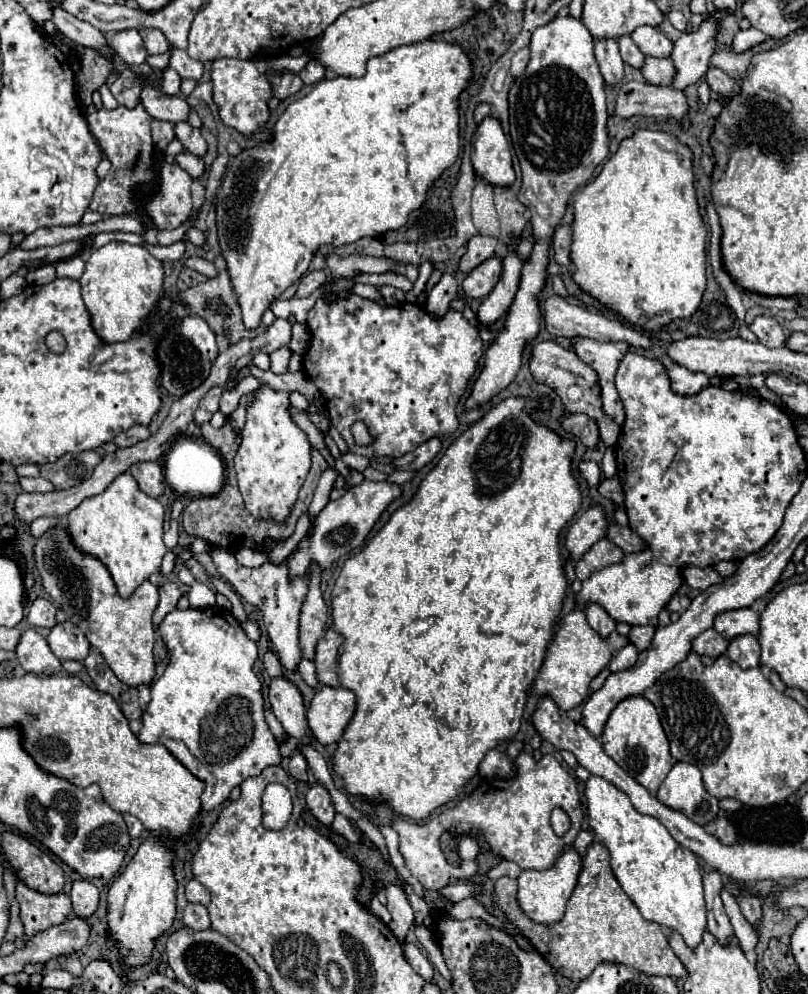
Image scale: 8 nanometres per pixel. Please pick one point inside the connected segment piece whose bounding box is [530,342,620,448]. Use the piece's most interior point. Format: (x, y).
(550, 364)

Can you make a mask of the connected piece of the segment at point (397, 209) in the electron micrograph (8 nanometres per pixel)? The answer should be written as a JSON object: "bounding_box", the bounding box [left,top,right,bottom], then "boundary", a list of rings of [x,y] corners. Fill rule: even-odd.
{"bounding_box":[216,40,472,328],"boundary":[[[424,40],[418,44],[410,44],[410,46],[400,46],[394,48],[382,56],[374,56],[368,60],[366,64],[366,74],[362,78],[346,78],[346,76],[338,76],[332,80],[320,80],[304,98],[292,102],[284,114],[278,118],[278,122],[272,128],[272,138],[268,142],[262,142],[260,146],[242,150],[238,156],[232,158],[228,170],[226,170],[226,178],[222,178],[222,186],[218,190],[218,204],[216,204],[216,226],[218,226],[218,244],[220,244],[220,252],[226,260],[228,266],[228,274],[234,286],[234,292],[238,296],[238,304],[242,308],[242,316],[244,316],[244,326],[246,328],[256,328],[260,324],[260,318],[264,314],[266,308],[270,308],[270,304],[288,288],[292,286],[296,280],[300,280],[310,262],[314,260],[316,252],[320,250],[320,246],[324,244],[332,244],[332,246],[344,246],[344,244],[352,244],[360,238],[376,238],[384,232],[390,230],[398,230],[406,224],[410,212],[418,210],[426,198],[426,190],[428,186],[446,170],[450,168],[456,158],[458,158],[458,150],[460,150],[460,136],[458,136],[458,94],[468,86],[472,76],[472,68],[470,68],[470,60],[464,54],[464,50],[456,44],[446,44],[446,42],[432,42],[432,40]],[[260,200],[260,204],[264,202],[266,210],[268,210],[268,220],[264,224],[264,230],[260,230],[260,240],[264,240],[264,244],[256,244],[256,202]]]}

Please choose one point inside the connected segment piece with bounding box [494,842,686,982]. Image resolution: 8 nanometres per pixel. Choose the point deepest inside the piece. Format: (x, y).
(601, 924)

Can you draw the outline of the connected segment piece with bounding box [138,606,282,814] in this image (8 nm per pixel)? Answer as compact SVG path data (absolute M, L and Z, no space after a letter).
M212 606L206 610L172 610L160 624L160 634L170 650L170 664L164 674L152 684L152 700L142 716L142 730L138 740L142 744L162 744L168 752L182 762L192 776L206 784L200 800L202 814L208 814L220 806L234 786L242 780L262 774L268 766L278 766L282 756L278 742L272 736L264 720L264 698L262 684L256 678L252 666L258 658L256 642L248 640L240 622L224 608Z

